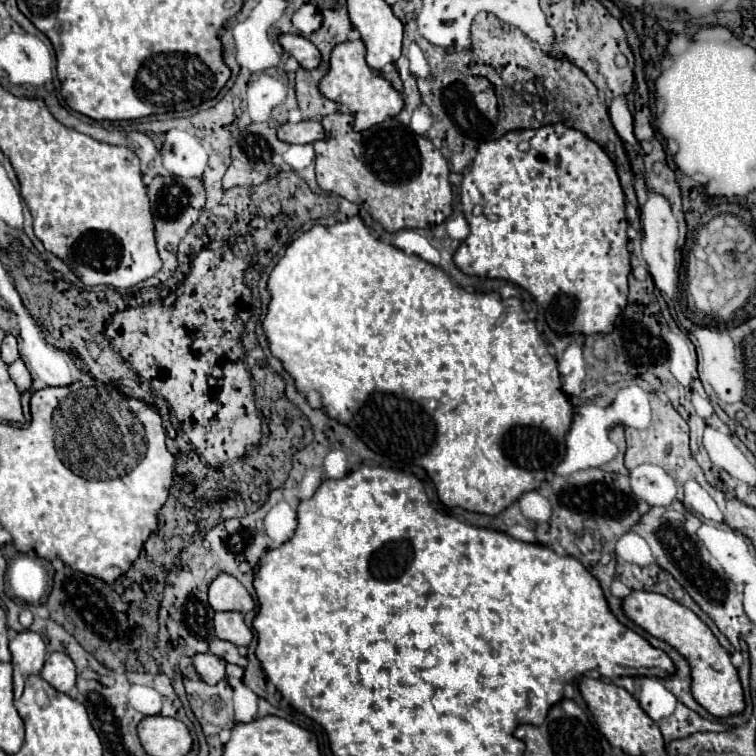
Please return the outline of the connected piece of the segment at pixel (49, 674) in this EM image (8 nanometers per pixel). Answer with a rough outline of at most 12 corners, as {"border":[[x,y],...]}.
{"border":[[50,653],[40,675],[62,693],[76,687],[76,665]]}

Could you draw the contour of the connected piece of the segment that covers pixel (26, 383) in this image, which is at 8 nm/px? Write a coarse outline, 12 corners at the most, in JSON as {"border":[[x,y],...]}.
{"border":[[22,359],[10,365],[10,377],[20,391],[32,387],[32,375]]}

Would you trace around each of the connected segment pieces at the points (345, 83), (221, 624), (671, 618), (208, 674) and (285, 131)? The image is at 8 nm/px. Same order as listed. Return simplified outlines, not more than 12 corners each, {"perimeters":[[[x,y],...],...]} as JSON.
{"perimeters":[[[364,41],[334,47],[320,91],[348,105],[356,131],[404,109],[366,63]],[[216,613],[218,639],[234,645],[250,645],[252,631],[242,613]],[[632,591],[622,607],[692,669],[692,695],[714,717],[744,711],[728,651],[688,607]],[[212,653],[194,655],[200,679],[208,685],[226,677],[224,659]],[[318,121],[284,123],[278,139],[286,143],[314,143],[324,139]]]}

